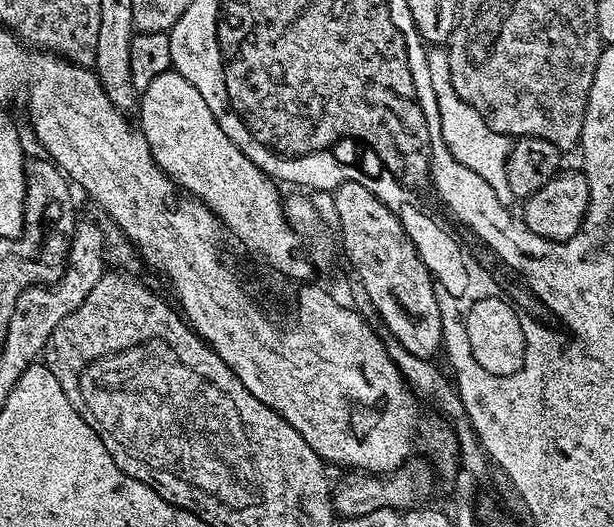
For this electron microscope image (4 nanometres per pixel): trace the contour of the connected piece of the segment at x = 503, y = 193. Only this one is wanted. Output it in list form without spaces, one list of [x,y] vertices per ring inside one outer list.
[[[433,45],[428,48],[426,55],[428,57],[428,68],[431,72],[431,85],[435,91],[436,103],[439,105],[441,136],[444,138],[445,144],[451,148],[453,155],[461,164],[479,174],[491,185],[501,204],[512,208],[517,200],[511,193],[511,185],[507,182],[508,138],[490,129],[475,108],[461,102],[451,81],[448,50],[444,46]]]

